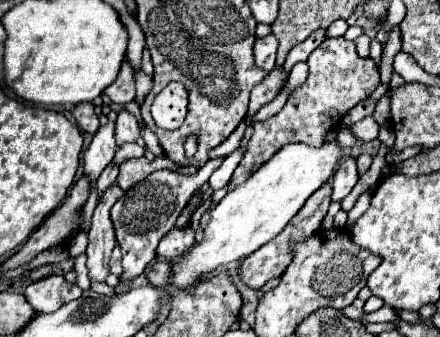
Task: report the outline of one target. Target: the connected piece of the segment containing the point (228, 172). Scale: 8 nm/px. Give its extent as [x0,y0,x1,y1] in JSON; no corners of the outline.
[209,127,251,189]

